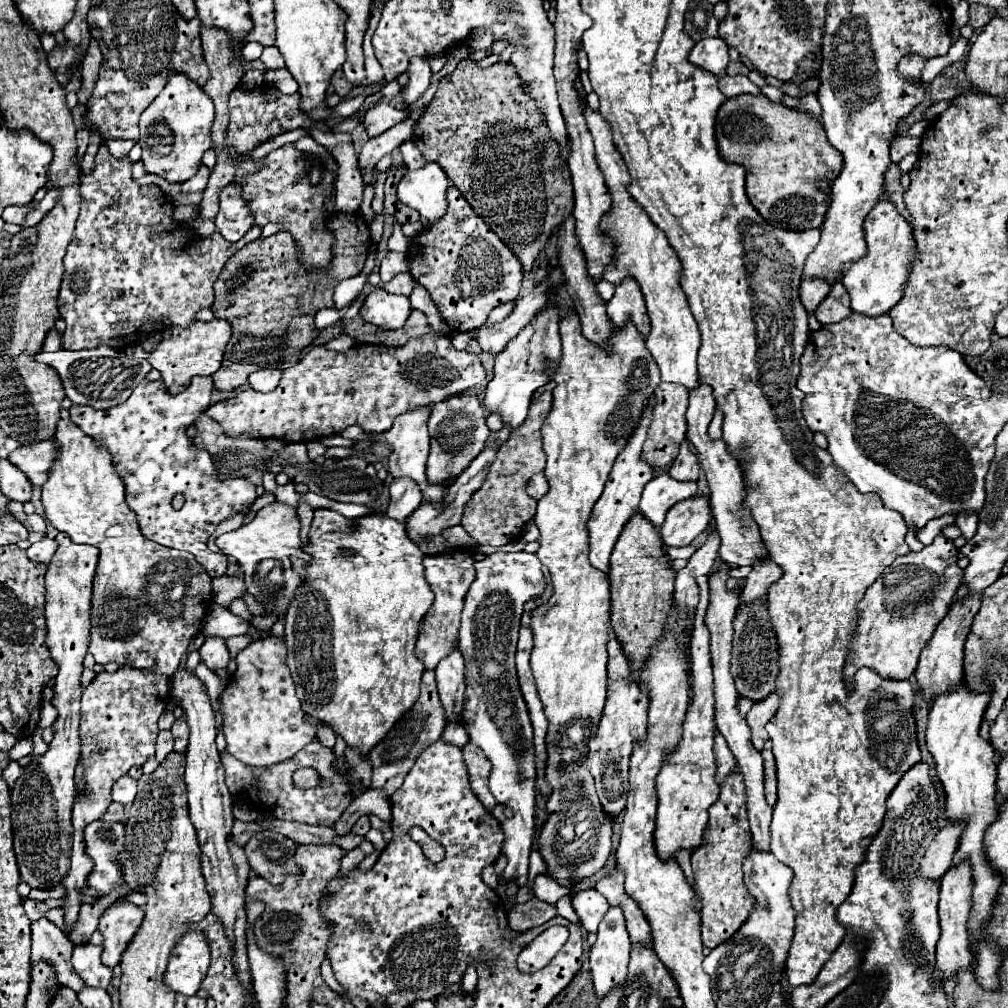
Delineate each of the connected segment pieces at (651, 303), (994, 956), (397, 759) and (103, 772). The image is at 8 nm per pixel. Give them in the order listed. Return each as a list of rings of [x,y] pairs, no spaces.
[[[577,79],[577,93],[581,99],[581,109],[585,111],[587,127],[591,131],[591,137],[595,143],[597,165],[599,165],[601,173],[605,175],[605,185],[607,185],[611,199],[613,199],[611,209],[605,213],[605,217],[599,223],[599,229],[615,243],[615,257],[605,267],[603,277],[607,281],[611,281],[613,285],[617,285],[623,277],[635,277],[639,281],[639,287],[641,287],[641,291],[645,295],[645,303],[647,303],[647,315],[651,319],[651,331],[649,331],[649,335],[645,335],[645,347],[649,349],[651,357],[655,359],[655,363],[661,371],[661,381],[675,383],[675,385],[685,387],[687,391],[693,391],[693,387],[697,387],[697,351],[701,345],[701,335],[699,335],[697,321],[693,319],[693,313],[689,311],[689,303],[685,299],[685,293],[681,291],[679,257],[675,255],[675,251],[667,243],[667,237],[663,235],[663,231],[659,231],[655,227],[655,223],[647,217],[647,213],[627,193],[625,187],[631,179],[629,179],[625,161],[621,159],[621,153],[613,145],[611,131],[609,131],[609,125],[605,123],[603,115],[599,115],[599,111],[593,111],[587,105],[585,91],[583,91],[583,85],[579,79]]]
[[[959,683],[957,687],[951,687],[943,695],[937,695],[929,709],[929,725],[927,725],[927,747],[935,759],[935,771],[939,781],[943,783],[947,805],[945,813],[951,821],[965,821],[965,831],[961,835],[959,849],[953,857],[953,863],[959,863],[963,859],[969,859],[973,867],[973,913],[969,917],[969,933],[971,943],[977,947],[977,979],[985,989],[997,987],[997,965],[1001,965],[1001,955],[995,945],[989,941],[981,941],[981,925],[991,915],[991,907],[997,897],[997,887],[1001,879],[997,879],[997,873],[987,865],[985,861],[985,849],[983,849],[983,833],[989,823],[993,823],[997,815],[997,765],[995,765],[995,749],[989,741],[981,739],[979,725],[985,713],[985,707],[989,705],[991,693],[973,693],[965,683]]]
[[[425,671],[423,675],[423,685],[421,685],[421,697],[417,699],[417,703],[411,707],[411,711],[407,711],[397,725],[391,729],[391,733],[369,753],[371,759],[371,789],[381,789],[387,797],[393,795],[393,791],[397,791],[405,779],[405,775],[409,773],[409,769],[413,767],[417,755],[429,747],[429,743],[435,743],[441,737],[443,725],[447,723],[445,717],[445,709],[441,707],[439,695],[437,695],[437,687],[435,687],[435,677],[433,671]]]
[[[123,665],[115,673],[99,673],[85,689],[81,697],[81,765],[85,783],[83,793],[77,795],[73,803],[73,851],[71,851],[71,867],[67,875],[61,879],[65,887],[65,895],[61,897],[65,927],[73,929],[77,923],[77,915],[81,909],[83,889],[87,887],[87,875],[93,871],[93,861],[85,851],[83,831],[89,823],[101,819],[105,815],[111,799],[113,783],[127,775],[133,765],[143,765],[149,757],[155,755],[155,739],[157,739],[157,719],[167,707],[169,697],[169,679],[163,675],[153,675],[145,669],[133,669]]]

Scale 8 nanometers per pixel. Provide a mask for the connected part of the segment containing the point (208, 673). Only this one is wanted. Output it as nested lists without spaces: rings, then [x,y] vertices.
[[[199,663],[197,665],[197,669],[195,669],[195,673],[199,675],[199,679],[205,683],[205,687],[207,687],[207,691],[209,691],[209,697],[211,697],[211,701],[213,701],[213,707],[215,707],[215,713],[217,713],[217,697],[219,697],[219,693],[221,693],[221,689],[224,689],[228,683],[228,679],[219,679],[211,669],[207,669],[205,667],[205,663]]]

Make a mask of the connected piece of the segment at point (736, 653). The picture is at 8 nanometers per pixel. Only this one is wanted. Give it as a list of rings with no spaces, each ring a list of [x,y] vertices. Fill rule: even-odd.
[[[757,601],[751,607],[739,607],[735,617],[735,635],[733,635],[733,659],[731,673],[735,677],[735,687],[741,697],[751,697],[753,701],[765,699],[775,691],[775,673],[777,673],[777,639],[773,635],[767,603]]]

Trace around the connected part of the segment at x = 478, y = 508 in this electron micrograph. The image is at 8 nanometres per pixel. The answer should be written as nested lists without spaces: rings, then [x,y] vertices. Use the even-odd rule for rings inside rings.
[[[547,383],[535,391],[525,423],[519,429],[515,429],[511,437],[499,447],[497,459],[489,465],[483,487],[479,487],[473,499],[465,503],[461,525],[475,539],[477,545],[501,547],[509,543],[513,537],[521,535],[525,521],[529,521],[535,515],[537,501],[529,497],[525,485],[533,473],[545,469],[545,453],[541,447],[539,427],[551,409],[551,391],[553,391],[553,383]]]

